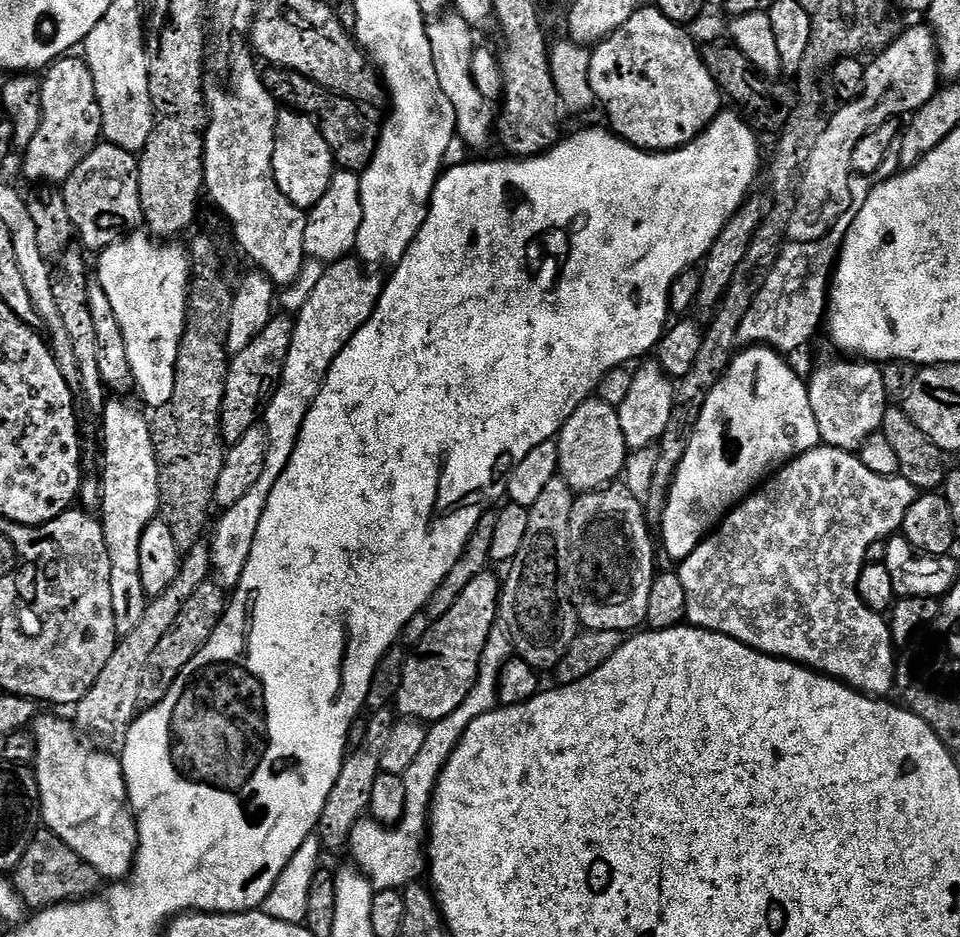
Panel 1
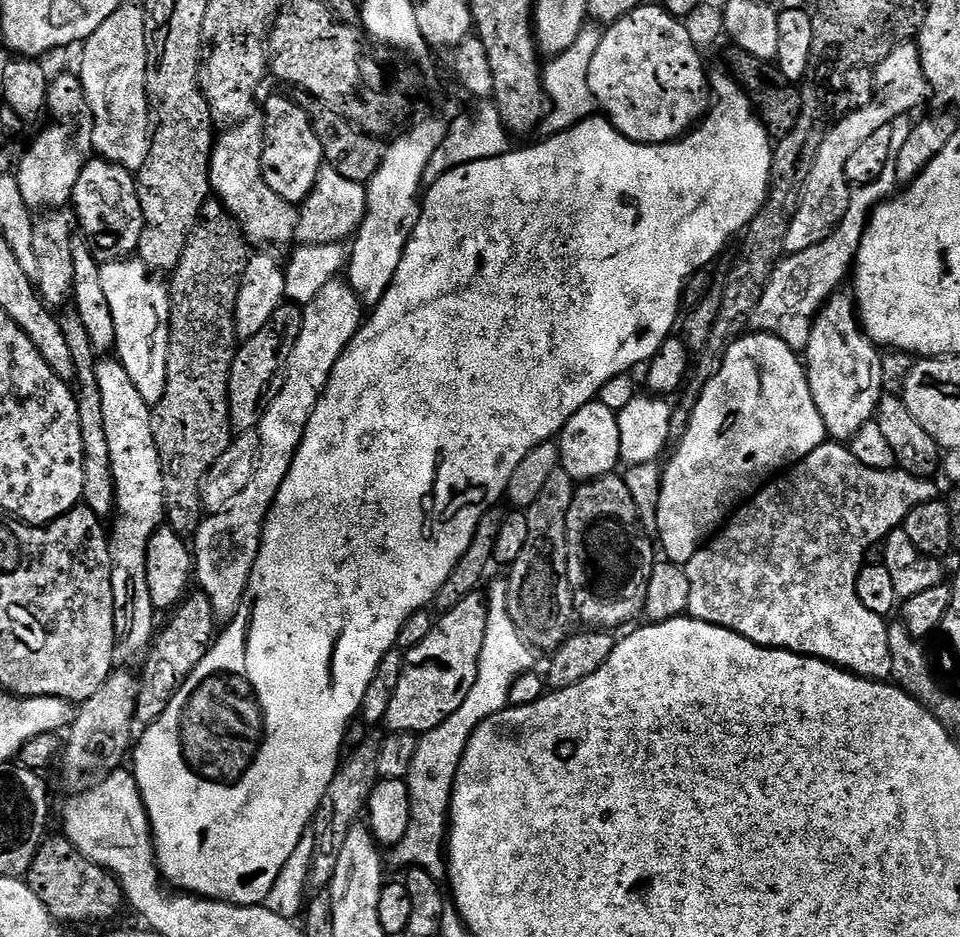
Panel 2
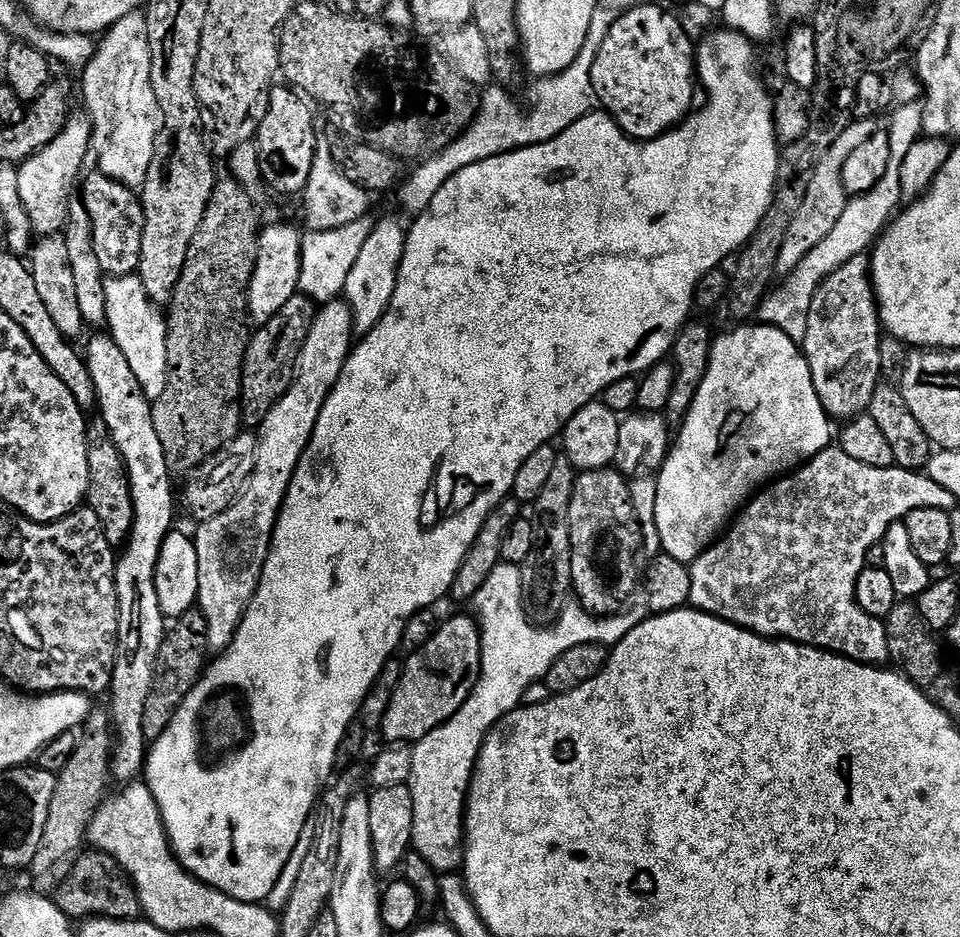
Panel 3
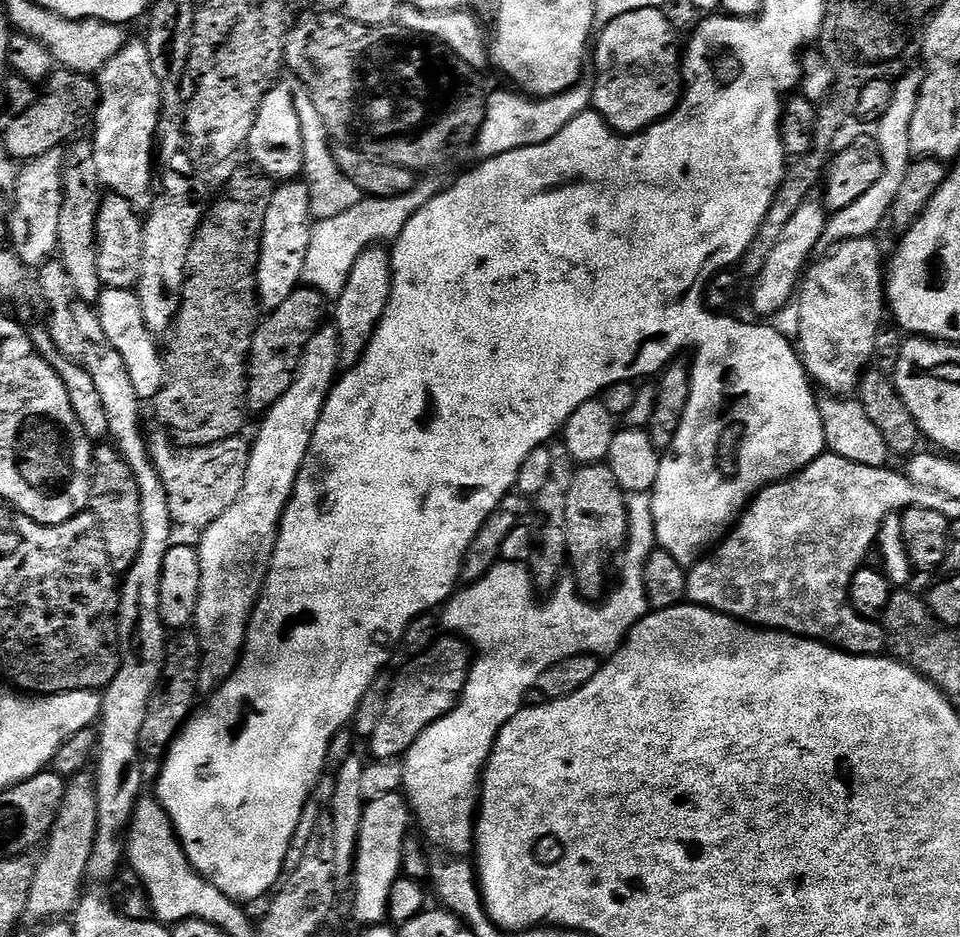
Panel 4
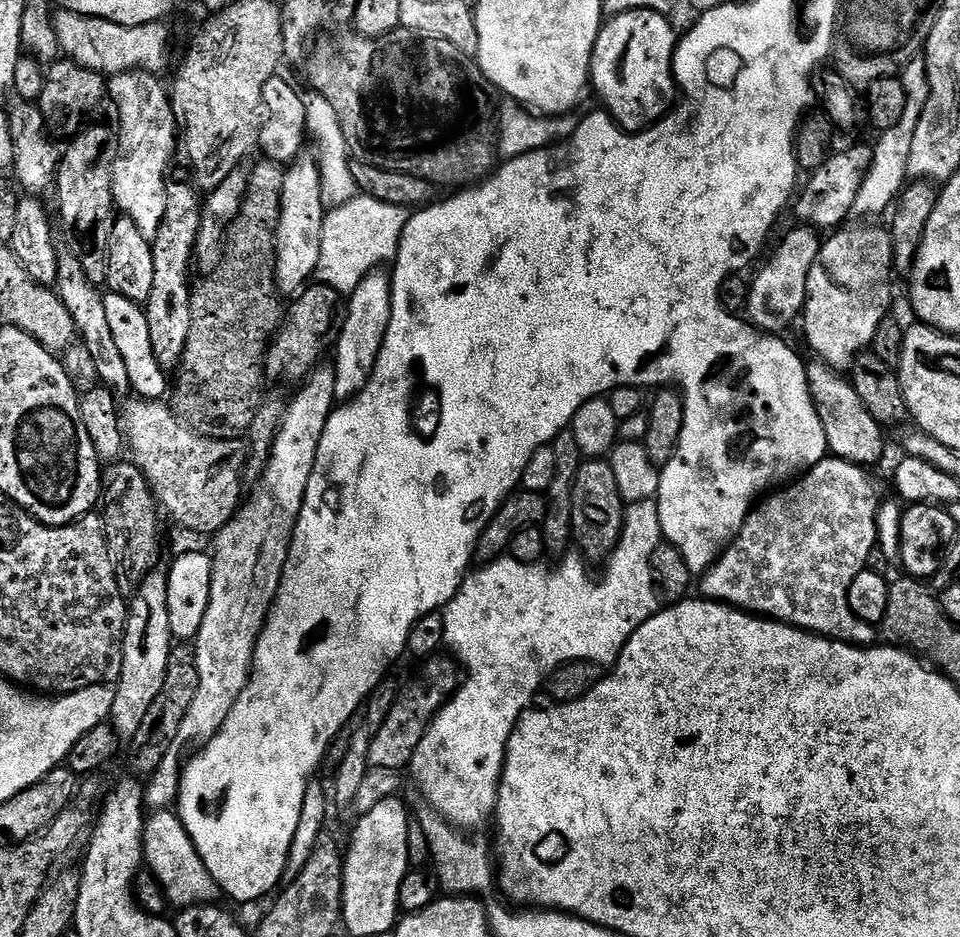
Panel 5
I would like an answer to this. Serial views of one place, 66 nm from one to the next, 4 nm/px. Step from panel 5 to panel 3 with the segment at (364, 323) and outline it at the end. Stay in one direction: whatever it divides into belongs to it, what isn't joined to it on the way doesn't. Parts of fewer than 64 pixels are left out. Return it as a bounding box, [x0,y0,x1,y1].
[342,217,405,337]

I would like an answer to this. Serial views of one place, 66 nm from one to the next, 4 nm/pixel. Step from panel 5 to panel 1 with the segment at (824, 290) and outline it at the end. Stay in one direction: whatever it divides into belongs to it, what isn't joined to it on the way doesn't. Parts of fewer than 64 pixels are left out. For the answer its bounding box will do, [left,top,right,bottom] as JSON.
[807,358,890,453]

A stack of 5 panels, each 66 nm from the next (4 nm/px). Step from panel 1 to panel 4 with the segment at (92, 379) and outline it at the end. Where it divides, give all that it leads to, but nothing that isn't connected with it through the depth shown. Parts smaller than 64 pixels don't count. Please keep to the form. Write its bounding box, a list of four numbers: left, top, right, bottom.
[90,442,142,565]

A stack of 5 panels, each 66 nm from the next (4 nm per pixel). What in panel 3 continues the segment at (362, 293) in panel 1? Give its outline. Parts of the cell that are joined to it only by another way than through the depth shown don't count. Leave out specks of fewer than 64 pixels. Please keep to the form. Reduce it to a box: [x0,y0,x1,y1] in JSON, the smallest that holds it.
[194,299,353,654]

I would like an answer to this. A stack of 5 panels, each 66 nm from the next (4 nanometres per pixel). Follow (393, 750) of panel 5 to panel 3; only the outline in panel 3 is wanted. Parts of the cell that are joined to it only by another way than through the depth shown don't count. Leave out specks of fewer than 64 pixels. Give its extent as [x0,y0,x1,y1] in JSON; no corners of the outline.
[378,615,482,745]

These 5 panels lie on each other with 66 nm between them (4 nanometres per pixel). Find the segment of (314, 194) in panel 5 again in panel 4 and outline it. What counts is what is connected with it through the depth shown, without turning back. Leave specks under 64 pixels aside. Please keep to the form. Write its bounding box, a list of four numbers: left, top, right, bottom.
[256,182,314,309]

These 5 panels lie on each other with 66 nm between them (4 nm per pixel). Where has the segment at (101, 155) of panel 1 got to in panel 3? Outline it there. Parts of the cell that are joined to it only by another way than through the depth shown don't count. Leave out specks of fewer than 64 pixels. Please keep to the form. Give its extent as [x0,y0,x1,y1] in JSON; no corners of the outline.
[82,170,144,278]

